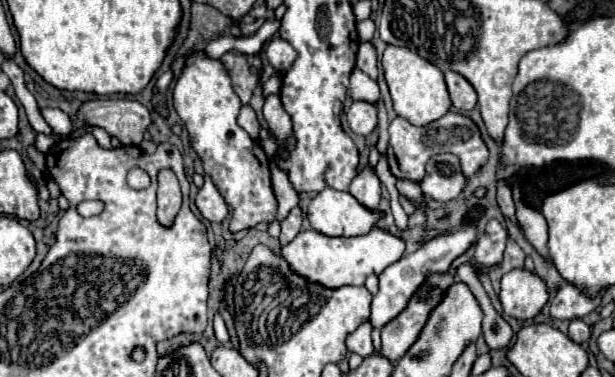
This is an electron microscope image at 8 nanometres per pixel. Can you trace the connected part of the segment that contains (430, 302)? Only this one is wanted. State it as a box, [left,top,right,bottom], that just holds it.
[381,274,453,360]

